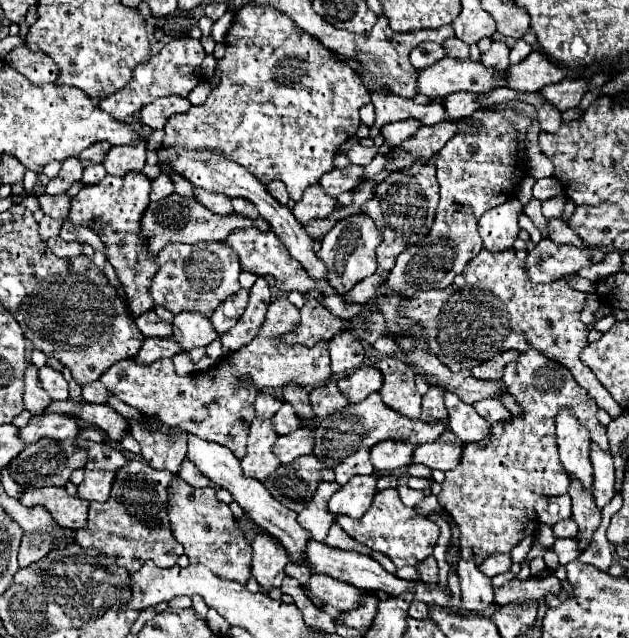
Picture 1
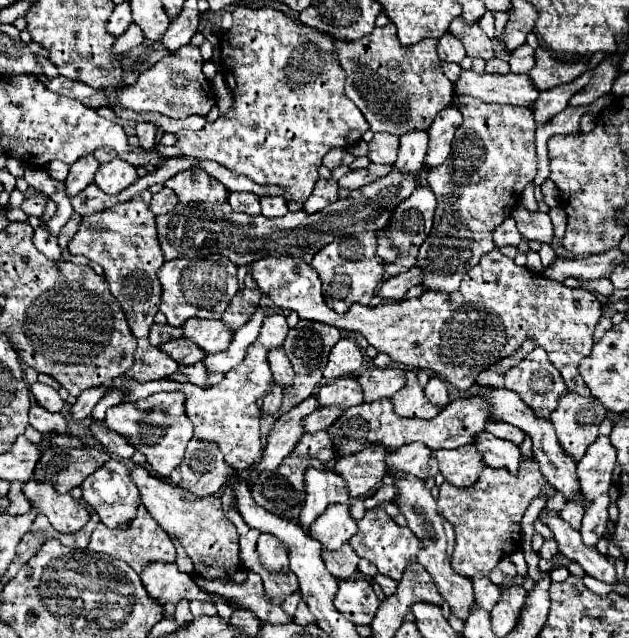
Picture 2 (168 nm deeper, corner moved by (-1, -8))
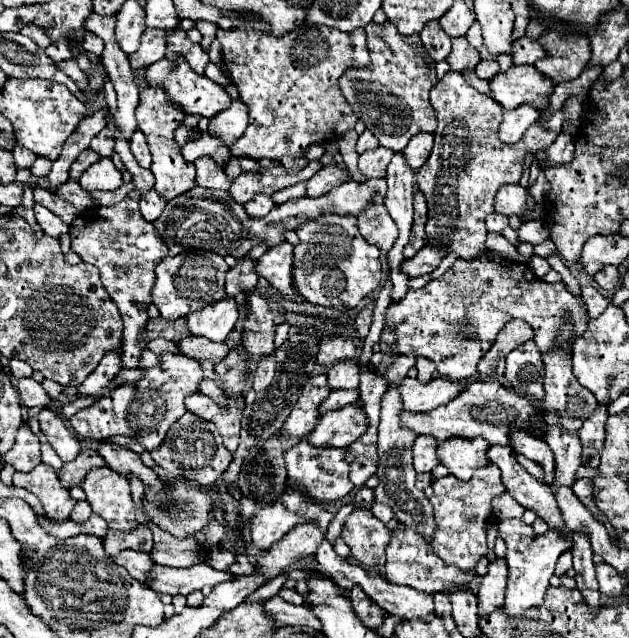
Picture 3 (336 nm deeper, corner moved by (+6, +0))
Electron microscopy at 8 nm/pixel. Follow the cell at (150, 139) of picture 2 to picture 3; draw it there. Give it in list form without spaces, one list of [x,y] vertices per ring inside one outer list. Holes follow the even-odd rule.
[[[139,129],[131,137],[131,153],[135,155],[135,159],[137,159],[137,163],[141,167],[149,169],[149,165],[151,165],[151,153],[149,153],[149,145],[147,145],[147,141],[145,141],[145,137],[143,137],[143,133]]]

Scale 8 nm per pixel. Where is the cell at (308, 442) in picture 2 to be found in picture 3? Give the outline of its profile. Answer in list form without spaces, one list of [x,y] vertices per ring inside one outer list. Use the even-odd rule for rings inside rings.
[[[347,405],[337,411],[329,411],[319,417],[315,429],[307,433],[307,439],[313,447],[347,447],[349,441],[355,441],[365,431],[365,411]]]

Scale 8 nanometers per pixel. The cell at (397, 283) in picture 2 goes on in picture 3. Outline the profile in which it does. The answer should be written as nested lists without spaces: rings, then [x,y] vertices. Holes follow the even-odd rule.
[[[423,247],[413,259],[405,259],[401,265],[401,273],[405,273],[407,277],[419,277],[425,273],[433,273],[437,269],[437,265],[441,263],[443,253],[435,253],[433,249]]]

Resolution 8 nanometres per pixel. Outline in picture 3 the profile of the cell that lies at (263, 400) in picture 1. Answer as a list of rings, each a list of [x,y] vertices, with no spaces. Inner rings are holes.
[[[275,355],[271,357],[263,357],[259,363],[257,363],[257,369],[255,369],[255,377],[253,377],[253,389],[259,393],[263,389],[267,389],[273,381],[273,373],[275,373]]]

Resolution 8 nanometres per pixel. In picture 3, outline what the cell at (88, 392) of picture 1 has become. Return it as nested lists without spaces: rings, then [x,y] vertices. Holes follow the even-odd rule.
[[[163,353],[161,365],[145,371],[143,379],[137,383],[127,383],[123,389],[115,389],[115,393],[101,397],[99,403],[77,411],[69,421],[77,435],[105,441],[111,435],[127,435],[139,441],[147,451],[155,451],[167,437],[167,431],[175,421],[179,421],[187,409],[183,399],[195,391],[199,391],[199,381],[203,379],[201,361],[183,357],[179,353]]]

